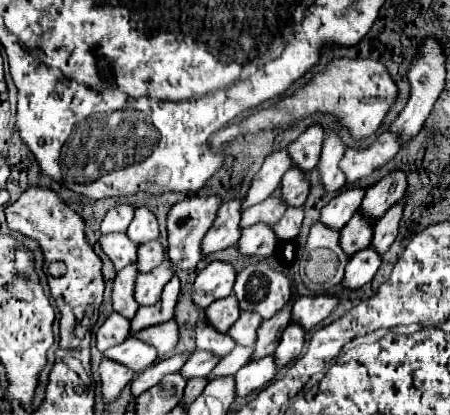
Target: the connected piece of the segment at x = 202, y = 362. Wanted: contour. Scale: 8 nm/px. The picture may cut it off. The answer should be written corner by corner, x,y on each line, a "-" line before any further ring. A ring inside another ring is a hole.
195,350
195,354
189,356
189,360
183,364
183,368
179,370
179,374
183,374
185,380
191,380
191,378
205,378
213,368
215,364
219,362
219,358
215,358
213,354
207,354
203,350

